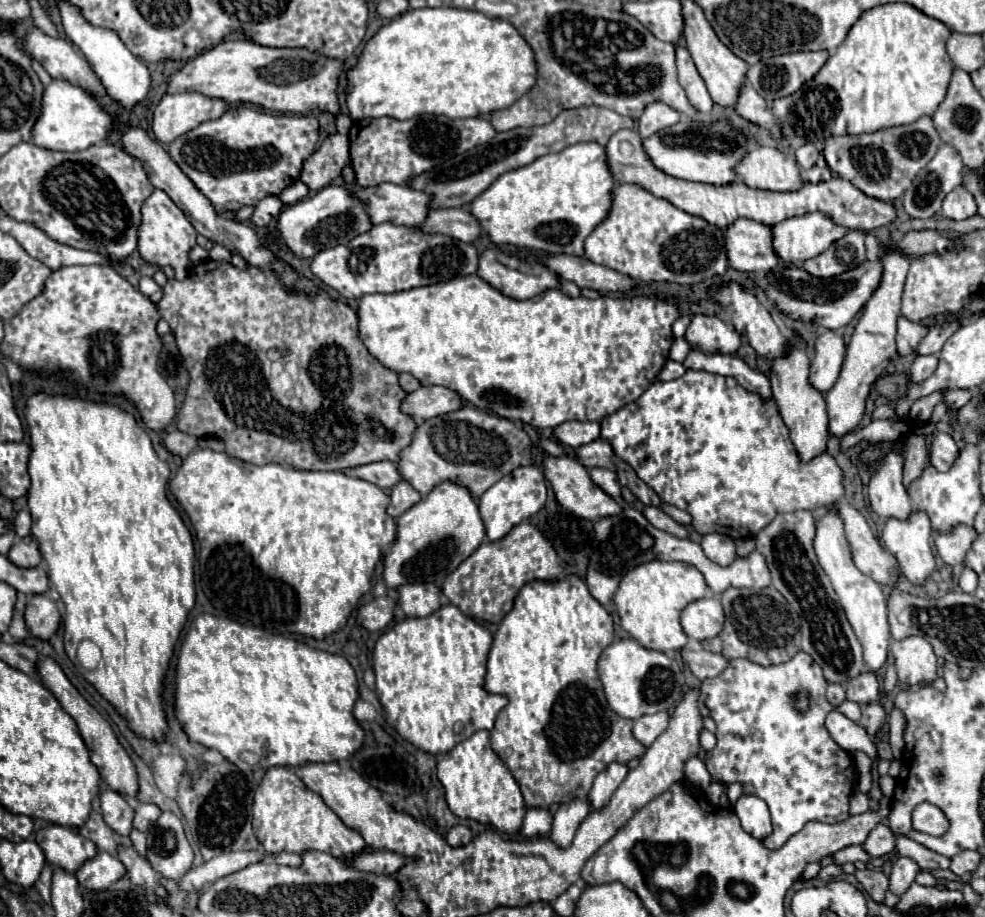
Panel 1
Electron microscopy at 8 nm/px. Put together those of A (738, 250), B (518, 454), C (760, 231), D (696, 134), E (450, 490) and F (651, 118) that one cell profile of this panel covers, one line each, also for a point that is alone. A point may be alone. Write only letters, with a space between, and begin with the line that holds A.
A C
B
D
E
F

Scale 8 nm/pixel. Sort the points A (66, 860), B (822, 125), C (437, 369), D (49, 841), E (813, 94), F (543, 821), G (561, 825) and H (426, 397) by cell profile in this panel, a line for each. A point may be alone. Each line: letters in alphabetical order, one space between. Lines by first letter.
A D
B E
C
F
G
H

